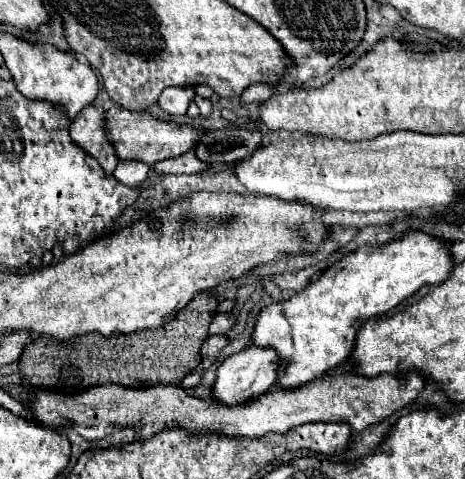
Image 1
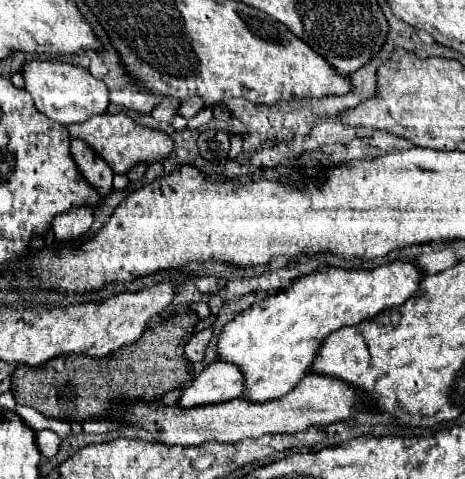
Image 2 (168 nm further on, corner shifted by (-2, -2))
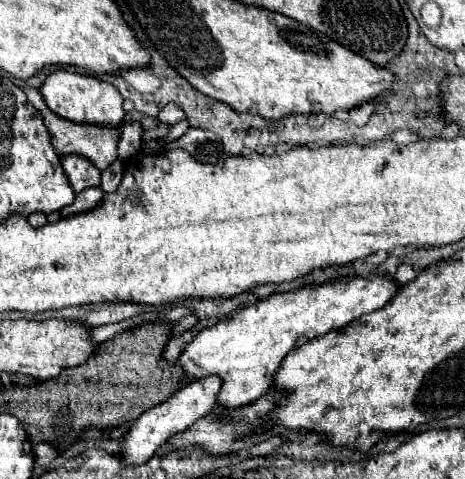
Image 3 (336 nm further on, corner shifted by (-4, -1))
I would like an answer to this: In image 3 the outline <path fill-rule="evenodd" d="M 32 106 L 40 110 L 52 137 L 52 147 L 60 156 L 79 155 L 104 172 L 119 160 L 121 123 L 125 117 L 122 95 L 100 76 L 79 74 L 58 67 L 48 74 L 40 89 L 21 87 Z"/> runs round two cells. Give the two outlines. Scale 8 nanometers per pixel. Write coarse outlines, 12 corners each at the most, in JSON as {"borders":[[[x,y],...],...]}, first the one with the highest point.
{"borders":[[[60,66],[39,92],[53,114],[121,127],[120,92]],[[21,87],[40,110],[60,156],[104,172],[119,160],[121,127],[53,114],[39,89]]]}

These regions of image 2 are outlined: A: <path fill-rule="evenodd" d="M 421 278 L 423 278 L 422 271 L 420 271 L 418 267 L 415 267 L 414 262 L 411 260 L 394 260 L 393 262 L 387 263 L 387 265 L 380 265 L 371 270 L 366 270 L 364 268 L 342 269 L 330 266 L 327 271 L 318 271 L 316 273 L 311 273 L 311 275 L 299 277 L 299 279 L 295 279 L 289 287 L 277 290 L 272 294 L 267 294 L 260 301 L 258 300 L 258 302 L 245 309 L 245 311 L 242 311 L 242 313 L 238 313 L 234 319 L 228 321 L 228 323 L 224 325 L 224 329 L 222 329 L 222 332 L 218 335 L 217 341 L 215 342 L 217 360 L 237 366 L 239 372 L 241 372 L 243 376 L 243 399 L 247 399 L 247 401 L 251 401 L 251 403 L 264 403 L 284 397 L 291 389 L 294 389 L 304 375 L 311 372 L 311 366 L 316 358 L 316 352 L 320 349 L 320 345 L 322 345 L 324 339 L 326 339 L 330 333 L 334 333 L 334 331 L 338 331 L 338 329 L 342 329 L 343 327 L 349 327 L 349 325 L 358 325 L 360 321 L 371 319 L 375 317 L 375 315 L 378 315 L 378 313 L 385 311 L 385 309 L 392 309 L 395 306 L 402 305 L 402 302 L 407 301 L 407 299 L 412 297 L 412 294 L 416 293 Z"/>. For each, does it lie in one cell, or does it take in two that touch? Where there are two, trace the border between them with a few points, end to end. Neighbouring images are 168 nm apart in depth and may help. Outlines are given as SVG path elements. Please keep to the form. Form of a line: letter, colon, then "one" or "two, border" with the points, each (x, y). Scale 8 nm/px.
A: one

